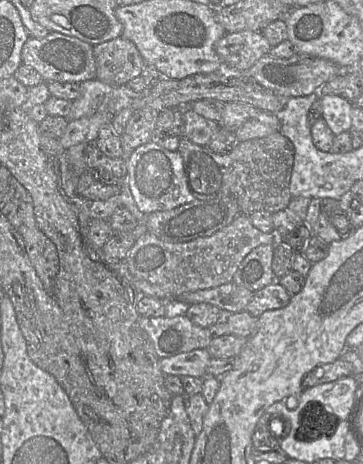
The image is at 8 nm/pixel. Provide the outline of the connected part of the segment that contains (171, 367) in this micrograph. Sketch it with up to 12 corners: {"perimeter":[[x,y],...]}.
{"perimeter":[[194,349],[160,359],[165,375],[205,378],[211,356]]}

